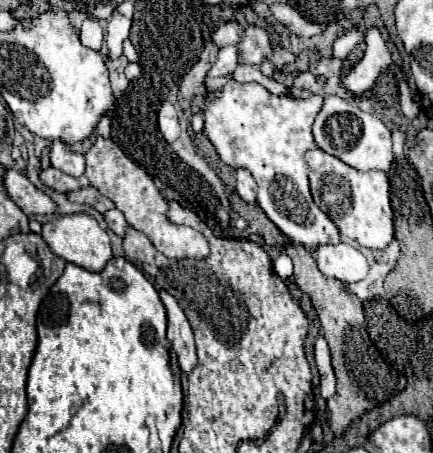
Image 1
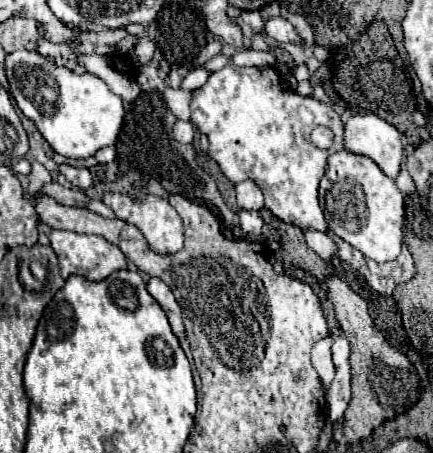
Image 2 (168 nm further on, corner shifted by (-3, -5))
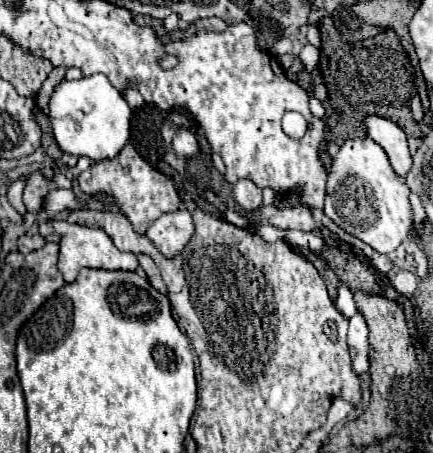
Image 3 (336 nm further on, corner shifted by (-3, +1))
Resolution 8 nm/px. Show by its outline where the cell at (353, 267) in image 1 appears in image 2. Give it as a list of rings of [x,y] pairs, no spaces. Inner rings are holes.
[[[306,228],[304,230],[304,238],[306,238],[306,244],[316,254],[322,254],[322,258],[330,258],[332,260],[332,256],[336,254],[336,244],[334,244],[334,240],[328,234],[312,230],[312,228]]]

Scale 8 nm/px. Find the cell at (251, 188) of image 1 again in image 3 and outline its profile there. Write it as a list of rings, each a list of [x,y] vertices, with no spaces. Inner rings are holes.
[[[238,180],[234,184],[234,198],[244,210],[254,210],[262,204],[262,190],[252,180]]]

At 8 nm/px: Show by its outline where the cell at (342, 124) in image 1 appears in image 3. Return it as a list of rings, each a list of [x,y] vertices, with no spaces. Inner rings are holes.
[[[364,116],[362,122],[366,128],[366,134],[376,144],[380,144],[382,150],[386,152],[386,156],[392,164],[392,170],[404,178],[412,166],[404,130],[398,124],[394,124],[392,120],[382,118],[382,116]]]

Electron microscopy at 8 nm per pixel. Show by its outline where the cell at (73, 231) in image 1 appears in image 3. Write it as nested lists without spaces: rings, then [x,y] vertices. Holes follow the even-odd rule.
[[[62,220],[40,222],[40,234],[58,234],[60,236],[60,260],[58,270],[66,282],[74,282],[82,268],[102,268],[102,270],[136,270],[138,260],[130,252],[122,252],[114,246],[112,238],[102,228],[88,228],[78,224],[68,224]]]

